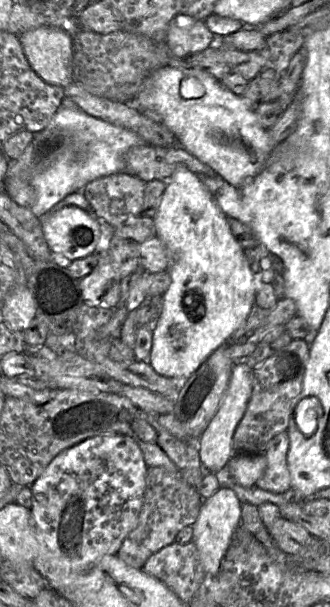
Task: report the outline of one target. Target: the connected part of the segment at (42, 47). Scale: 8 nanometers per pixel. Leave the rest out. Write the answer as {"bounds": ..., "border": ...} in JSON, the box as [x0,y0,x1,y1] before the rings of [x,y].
{"bounds":[20,26,73,87],"border":[[[49,26],[20,35],[24,53],[37,75],[45,82],[66,87],[72,82],[73,36]]]}

